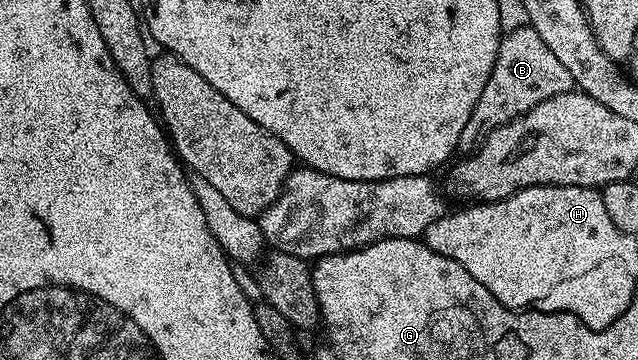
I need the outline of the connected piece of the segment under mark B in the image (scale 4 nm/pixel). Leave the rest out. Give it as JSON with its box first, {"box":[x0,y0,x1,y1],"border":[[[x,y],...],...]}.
{"box":[457,27,574,151],"border":[[[533,27],[515,29],[502,38],[495,65],[491,69],[491,77],[487,77],[487,85],[483,85],[483,93],[479,93],[479,101],[475,101],[471,117],[467,117],[467,125],[463,125],[463,133],[457,142],[457,151],[476,151],[492,131],[499,129],[499,125],[515,121],[515,117],[535,109],[539,101],[547,101],[547,97],[572,91],[574,87],[571,73],[567,73],[567,65],[562,65],[559,57],[555,57],[555,53],[547,49],[543,37],[539,37],[539,33],[535,33]]]}

